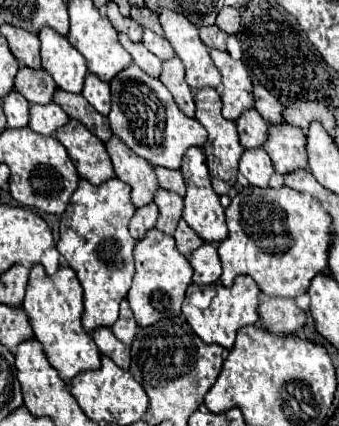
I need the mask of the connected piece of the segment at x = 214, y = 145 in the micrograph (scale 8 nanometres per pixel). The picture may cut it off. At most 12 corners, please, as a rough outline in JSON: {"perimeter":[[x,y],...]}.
{"perimeter":[[214,88],[194,92],[194,116],[206,128],[216,194],[236,182],[240,146],[234,122],[220,114]]}

